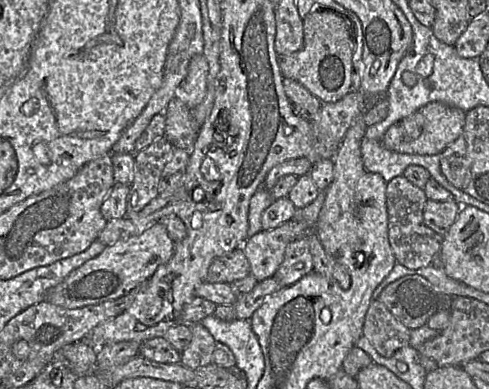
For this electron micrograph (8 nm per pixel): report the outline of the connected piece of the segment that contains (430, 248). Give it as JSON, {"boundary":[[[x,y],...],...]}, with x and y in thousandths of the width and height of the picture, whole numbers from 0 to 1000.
{"boundary":[[[824,450],[802,458],[789,478],[793,550],[793,614],[810,674],[840,692],[883,679],[898,653],[906,604],[877,586],[865,563],[865,540],[875,514],[863,483],[849,478]]]}

